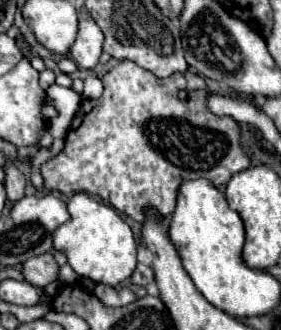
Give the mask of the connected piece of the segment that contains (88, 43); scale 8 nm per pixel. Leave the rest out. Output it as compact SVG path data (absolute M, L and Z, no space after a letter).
M93 19L79 21L77 39L69 51L69 57L79 69L95 69L103 51L103 33Z

